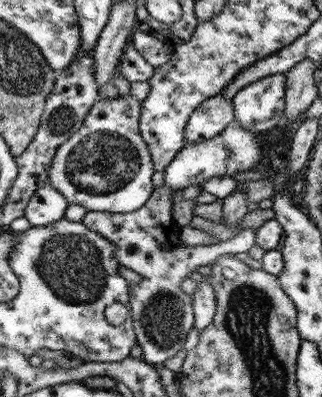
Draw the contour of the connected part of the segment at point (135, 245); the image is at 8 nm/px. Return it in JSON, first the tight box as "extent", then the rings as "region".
{"extent":[82,183,257,364],"region":[[[167,183],[159,186],[144,207],[134,212],[111,213],[92,212],[83,218],[82,224],[93,232],[113,242],[117,249],[117,261],[141,276],[140,282],[129,285],[132,288],[132,303],[129,317],[136,329],[137,343],[143,350],[142,360],[151,364],[161,364],[183,350],[189,332],[195,327],[194,300],[181,289],[181,282],[189,278],[199,267],[211,265],[223,254],[247,253],[257,242],[257,232],[243,229],[228,242],[213,245],[183,246],[177,236],[169,232],[173,226],[173,191]]]}

